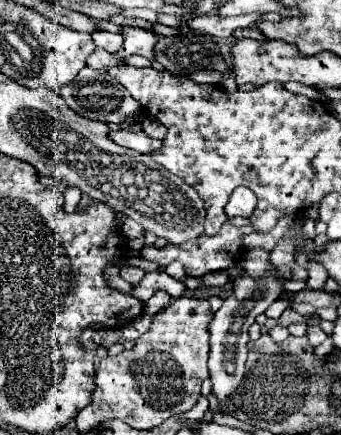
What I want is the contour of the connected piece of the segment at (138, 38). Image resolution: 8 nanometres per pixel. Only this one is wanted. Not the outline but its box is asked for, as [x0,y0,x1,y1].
[113,26,157,60]

